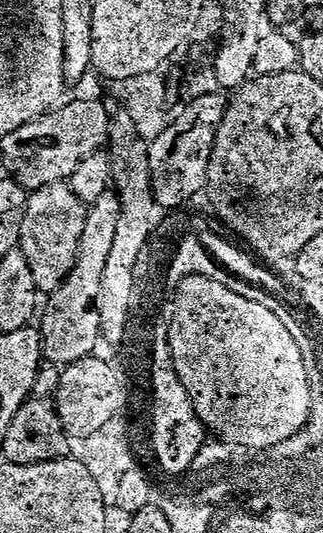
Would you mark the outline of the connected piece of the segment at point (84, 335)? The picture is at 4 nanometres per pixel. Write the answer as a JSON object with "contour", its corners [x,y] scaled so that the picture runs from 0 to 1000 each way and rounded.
{"contour":[[[344,356],[310,364],[291,383],[266,394],[260,439],[248,450],[248,469],[235,484],[235,499],[211,514],[211,522],[167,548],[152,550],[136,583],[127,587],[130,664],[146,677],[201,687],[263,668],[294,666],[303,638],[319,636],[310,612],[310,542],[322,531],[322,505],[334,493],[334,475],[359,448],[359,424],[372,418],[372,371]]]}

